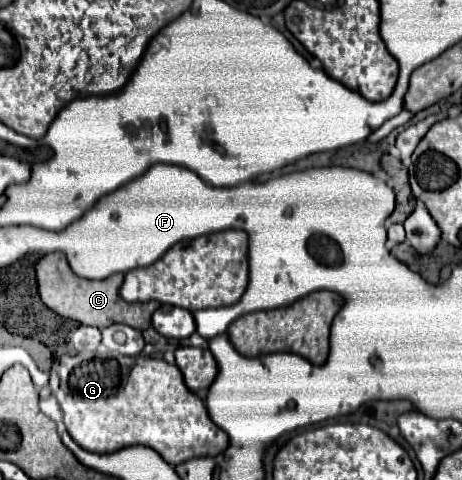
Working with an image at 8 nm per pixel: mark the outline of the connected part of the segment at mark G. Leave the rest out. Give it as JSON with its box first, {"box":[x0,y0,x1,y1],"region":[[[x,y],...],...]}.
{"box":[49,346,229,464],"region":[[[99,346],[95,352],[61,356],[51,368],[49,388],[61,406],[69,436],[91,452],[115,452],[133,444],[143,444],[157,450],[165,462],[181,464],[197,456],[217,456],[229,446],[229,436],[211,422],[201,398],[187,390],[179,368],[165,360],[121,356],[119,352],[109,352]]]}

